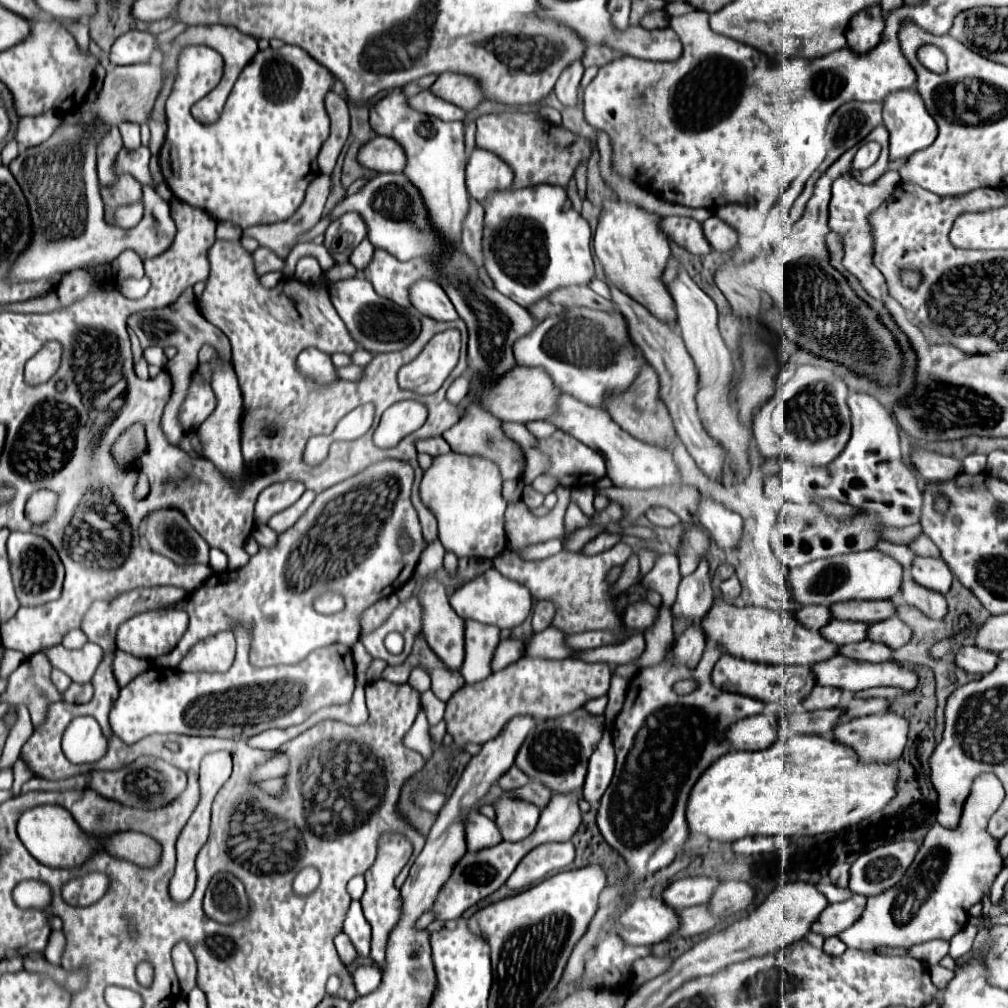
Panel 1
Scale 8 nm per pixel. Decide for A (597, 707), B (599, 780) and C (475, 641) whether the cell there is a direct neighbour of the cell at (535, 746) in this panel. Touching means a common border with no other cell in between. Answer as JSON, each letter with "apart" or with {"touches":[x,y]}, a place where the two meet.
{"A":{"touches":[591,712]},"B":{"touches":[588,760]},"C":"apart"}

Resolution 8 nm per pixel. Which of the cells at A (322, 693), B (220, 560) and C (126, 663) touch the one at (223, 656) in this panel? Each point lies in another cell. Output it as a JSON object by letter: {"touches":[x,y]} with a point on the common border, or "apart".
{"A":{"touches":[215,672]},"B":"apart","C":"apart"}

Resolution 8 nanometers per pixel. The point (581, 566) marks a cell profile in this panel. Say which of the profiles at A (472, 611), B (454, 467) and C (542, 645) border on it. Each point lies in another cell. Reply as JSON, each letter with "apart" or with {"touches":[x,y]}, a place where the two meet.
{"A":{"touches":[515,580]},"B":{"touches":[500,553]},"C":{"touches":[559,629]}}

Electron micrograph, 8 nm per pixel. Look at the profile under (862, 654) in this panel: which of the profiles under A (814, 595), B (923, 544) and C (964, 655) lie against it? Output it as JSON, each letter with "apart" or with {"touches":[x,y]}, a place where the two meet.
{"A":"apart","B":"apart","C":"apart"}

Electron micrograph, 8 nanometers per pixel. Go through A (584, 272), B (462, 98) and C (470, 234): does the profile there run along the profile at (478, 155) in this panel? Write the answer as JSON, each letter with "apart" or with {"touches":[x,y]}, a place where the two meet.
{"A":{"touches":[496,190]},"B":"apart","C":{"touches":[476,198]}}

